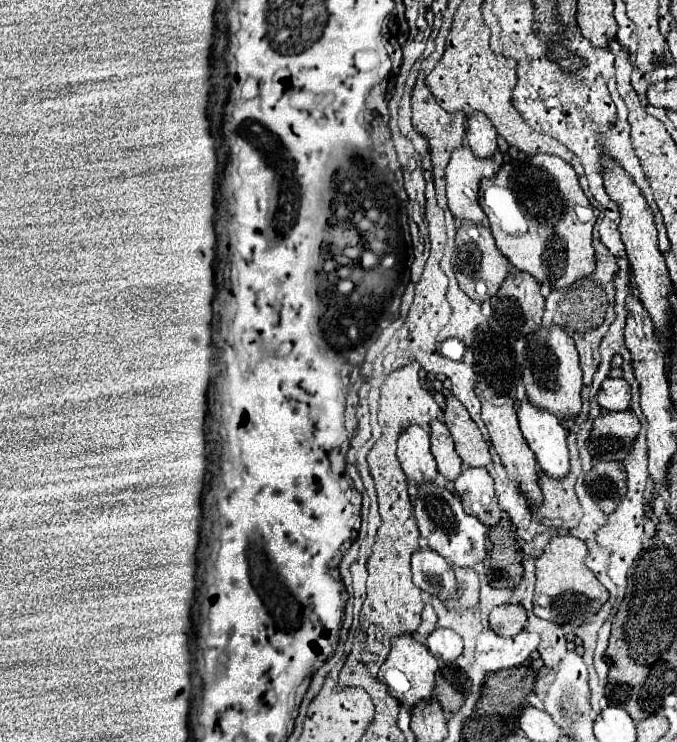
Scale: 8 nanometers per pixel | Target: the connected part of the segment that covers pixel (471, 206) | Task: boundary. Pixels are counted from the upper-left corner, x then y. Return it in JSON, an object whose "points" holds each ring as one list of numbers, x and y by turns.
{"points":[[468,144,452,152,446,168,446,196,448,208,458,222,486,222,486,216,478,204,480,182,496,176,498,170,500,166,494,160,478,160]]}

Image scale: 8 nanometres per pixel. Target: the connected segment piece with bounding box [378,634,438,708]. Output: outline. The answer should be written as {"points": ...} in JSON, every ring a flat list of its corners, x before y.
{"points":[[400,636,392,640,392,648,388,654,388,660,382,664,378,672,378,680,382,682,382,672,388,668,398,668,406,674,410,680,412,688,406,694,396,694,402,704,408,704,414,708,422,700,432,700,432,690,436,684,436,670,438,670,438,660,428,652,428,648,420,642,416,642,412,636]]}

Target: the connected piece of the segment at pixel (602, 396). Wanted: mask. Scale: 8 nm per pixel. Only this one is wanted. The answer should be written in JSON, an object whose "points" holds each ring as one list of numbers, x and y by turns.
{"points":[[608,378,604,380,598,392,598,404,604,410,628,410,632,392,624,378]]}

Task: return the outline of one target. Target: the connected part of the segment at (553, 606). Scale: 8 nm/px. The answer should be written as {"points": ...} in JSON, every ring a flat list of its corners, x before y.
{"points":[[554,536,544,554,536,560,536,592,534,592,534,614,556,624,580,626,592,618,608,600,608,590,600,584,594,572,586,566,588,546,574,536]]}

